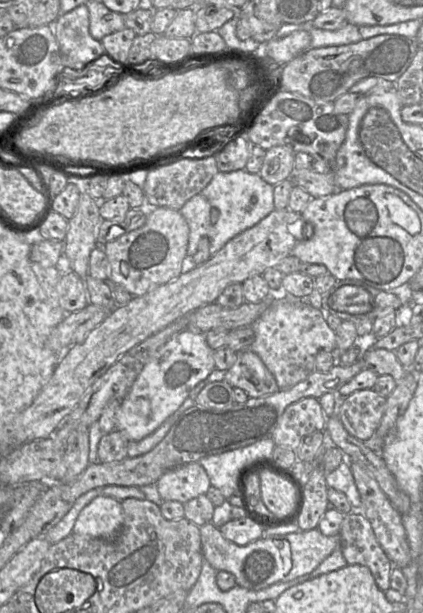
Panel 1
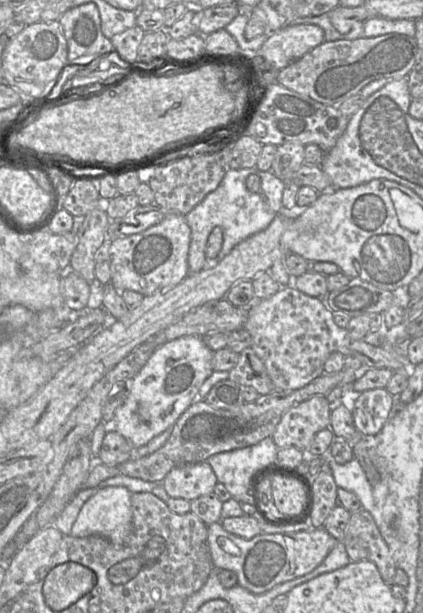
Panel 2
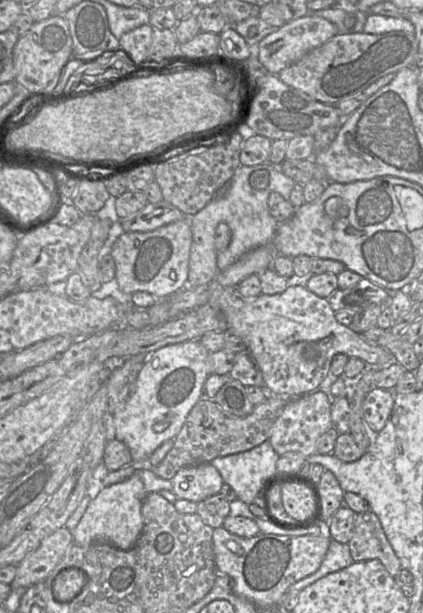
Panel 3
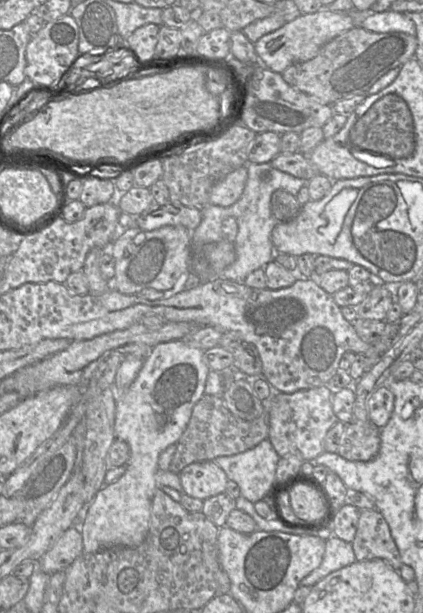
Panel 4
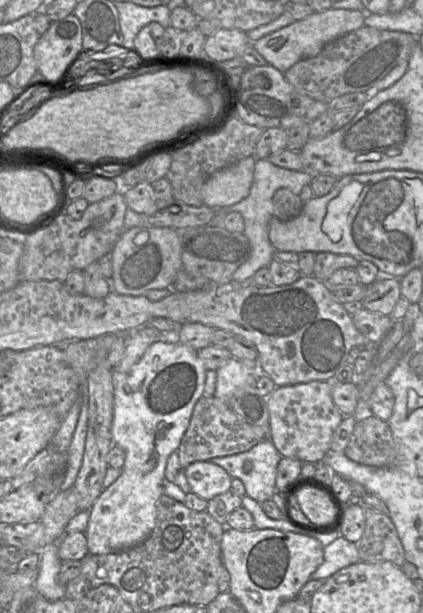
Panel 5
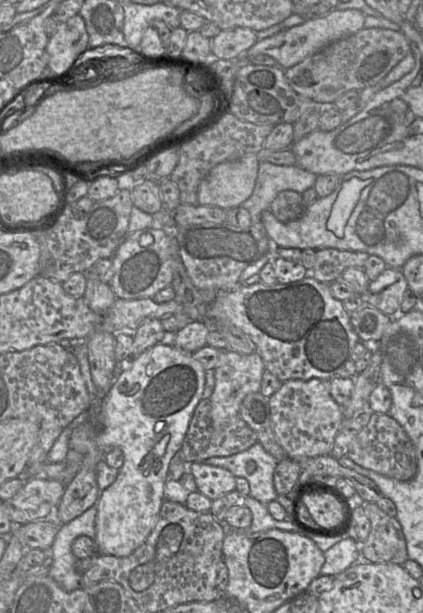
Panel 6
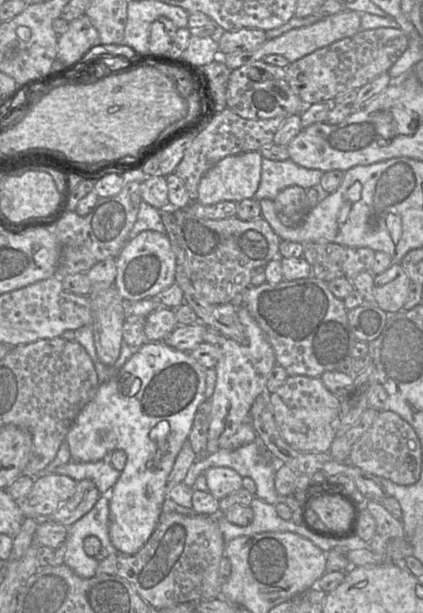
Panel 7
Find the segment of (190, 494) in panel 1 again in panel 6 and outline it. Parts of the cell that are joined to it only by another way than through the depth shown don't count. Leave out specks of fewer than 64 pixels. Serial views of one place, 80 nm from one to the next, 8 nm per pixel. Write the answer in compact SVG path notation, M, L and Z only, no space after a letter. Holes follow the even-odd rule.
M202 462L188 464L199 492L215 500L236 489L236 477L226 468Z

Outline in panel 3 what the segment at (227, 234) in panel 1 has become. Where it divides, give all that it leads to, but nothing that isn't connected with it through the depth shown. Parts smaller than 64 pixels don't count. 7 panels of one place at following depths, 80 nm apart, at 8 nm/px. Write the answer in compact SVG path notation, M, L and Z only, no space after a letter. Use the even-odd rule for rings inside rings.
M264 162L254 166L240 165L227 182L227 192L217 194L204 208L190 217L192 244L190 250L188 279L186 286L197 287L216 278L219 271L236 262L246 252L271 243L279 223L270 214L268 197L271 192L279 193L289 200L295 186L294 180L278 169L279 165ZM219 223L226 223L232 233L229 245L217 251L215 232Z

